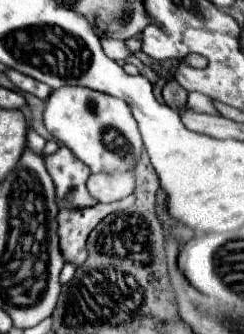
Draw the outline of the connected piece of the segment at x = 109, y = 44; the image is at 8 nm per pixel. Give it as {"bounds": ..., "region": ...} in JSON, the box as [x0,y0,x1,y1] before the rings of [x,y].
{"bounds":[101,35,133,61],"region":[[[103,35],[103,37],[101,37],[101,45],[103,45],[103,51],[105,51],[111,59],[115,59],[115,61],[121,61],[121,59],[123,59],[121,55],[133,55],[133,53],[127,49],[125,41],[121,41],[121,39],[111,39],[111,37]]]}

